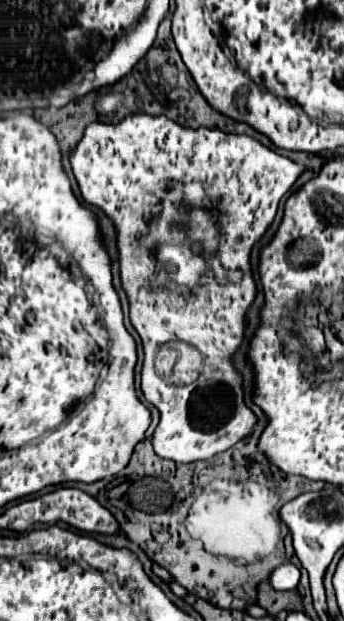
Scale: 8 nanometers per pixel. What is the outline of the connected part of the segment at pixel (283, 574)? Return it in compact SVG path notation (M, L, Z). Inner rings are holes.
M283 563L279 565L271 577L269 577L271 585L279 591L291 591L291 589L297 589L297 583L299 583L299 569L293 565L293 563Z

